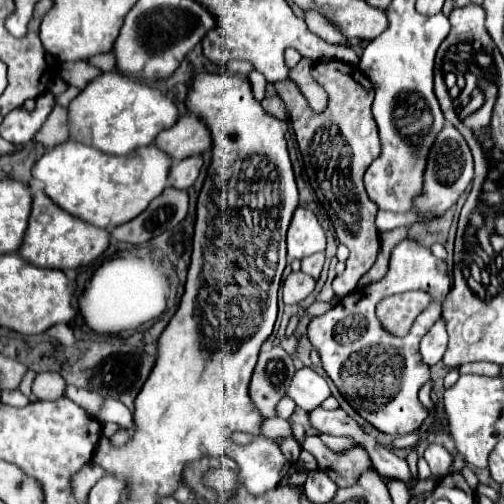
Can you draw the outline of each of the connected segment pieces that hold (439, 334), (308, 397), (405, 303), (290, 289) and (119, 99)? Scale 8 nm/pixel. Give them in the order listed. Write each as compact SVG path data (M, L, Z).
M437 320L433 324L433 328L423 336L421 340L421 356L423 356L423 362L427 366L433 366L437 364L443 354L445 354L445 348L447 348L447 332L445 332L445 324L443 320Z
M301 368L295 372L285 396L291 398L297 408L309 412L329 398L329 394L331 392L323 376L319 376L313 368Z
M409 291L389 296L377 304L377 318L391 336L404 337L408 334L416 312L422 312L430 303L423 291Z
M291 272L283 282L283 302L285 304L297 304L305 300L315 288L315 280L311 276L305 276L305 272Z
M119 72L99 74L69 104L71 138L117 156L153 144L157 134L171 128L177 118L177 106L165 92Z

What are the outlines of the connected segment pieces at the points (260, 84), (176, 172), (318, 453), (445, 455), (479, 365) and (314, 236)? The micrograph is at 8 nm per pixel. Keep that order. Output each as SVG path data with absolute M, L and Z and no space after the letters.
M254 70L248 75L248 79L252 85L253 94L258 102L261 102L266 96L267 81L263 74Z
M191 156L191 158L185 158L177 164L173 164L171 172L169 172L169 184L173 188L179 188L179 190L191 188L193 182L197 180L197 176L199 176L201 166L203 166L201 156Z
M309 436L303 442L303 448L315 456L319 470L325 472L339 488L349 488L361 478L361 472L375 470L373 462L369 460L369 454L363 448L353 448L345 454L335 454L321 442L319 436Z
M429 444L429 448L425 450L425 460L433 472L433 476L437 478L443 478L449 474L451 470L451 464L453 464L453 456L443 448L443 446L437 446L437 444Z
M473 362L473 364L463 364L459 368L459 374L481 374L481 376L497 376L501 372L501 366L491 364L491 362Z
M297 206L287 232L287 256L301 260L321 250L325 250L325 232L317 216L313 210Z

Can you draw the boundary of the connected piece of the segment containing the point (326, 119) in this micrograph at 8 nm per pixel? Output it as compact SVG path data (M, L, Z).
M341 60L313 64L311 76L329 96L327 108L323 112L315 112L299 86L289 78L275 82L275 90L291 114L293 132L303 154L309 182L319 202L329 212L339 242L349 248L347 268L333 280L335 294L349 294L357 286L357 280L373 266L379 252L379 232L375 226L379 208L369 200L363 186L365 170L381 152L377 124L371 116L373 84L359 68L347 66Z

